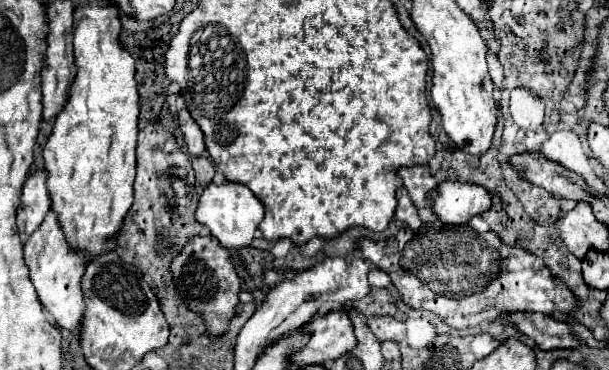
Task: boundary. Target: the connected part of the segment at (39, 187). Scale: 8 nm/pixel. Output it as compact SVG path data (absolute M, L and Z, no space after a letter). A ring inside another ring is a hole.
M34 171L22 189L16 223L22 243L28 241L28 237L42 225L46 213L50 211L50 197L46 191L46 171Z

